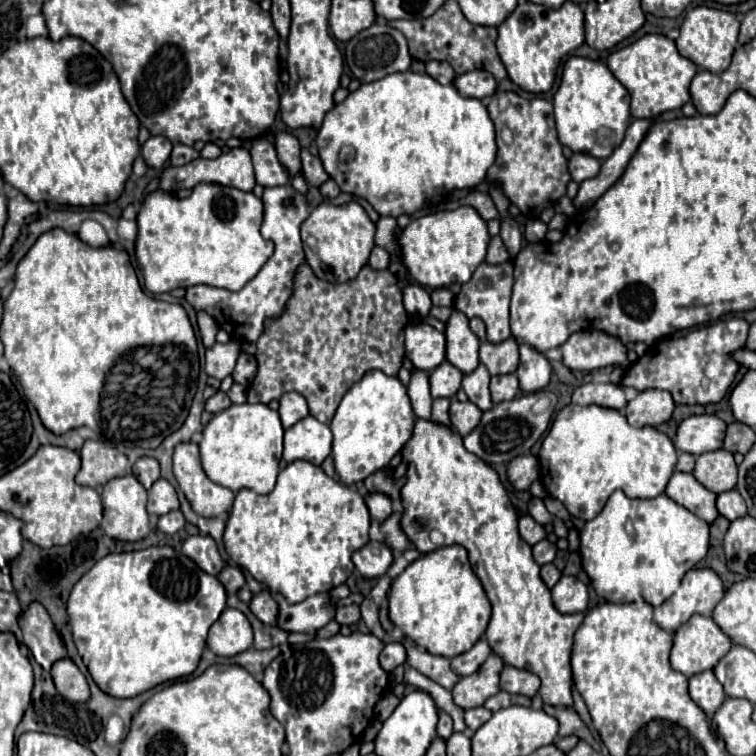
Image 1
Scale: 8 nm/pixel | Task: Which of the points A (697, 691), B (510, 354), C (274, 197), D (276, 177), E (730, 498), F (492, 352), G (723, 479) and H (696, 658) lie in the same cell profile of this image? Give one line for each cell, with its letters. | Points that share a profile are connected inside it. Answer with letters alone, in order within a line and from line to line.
A
B F
C
D
E
G
H

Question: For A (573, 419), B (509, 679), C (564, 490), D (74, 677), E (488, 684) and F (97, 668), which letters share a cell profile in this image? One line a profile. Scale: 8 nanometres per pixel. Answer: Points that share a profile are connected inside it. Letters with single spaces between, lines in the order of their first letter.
A C
B
D
E
F

